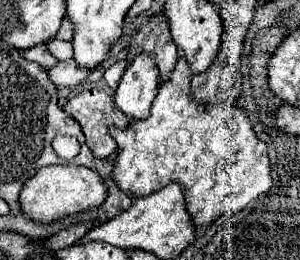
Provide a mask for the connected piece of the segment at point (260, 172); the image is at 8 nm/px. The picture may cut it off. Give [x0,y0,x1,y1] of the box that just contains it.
[111,56,273,228]

